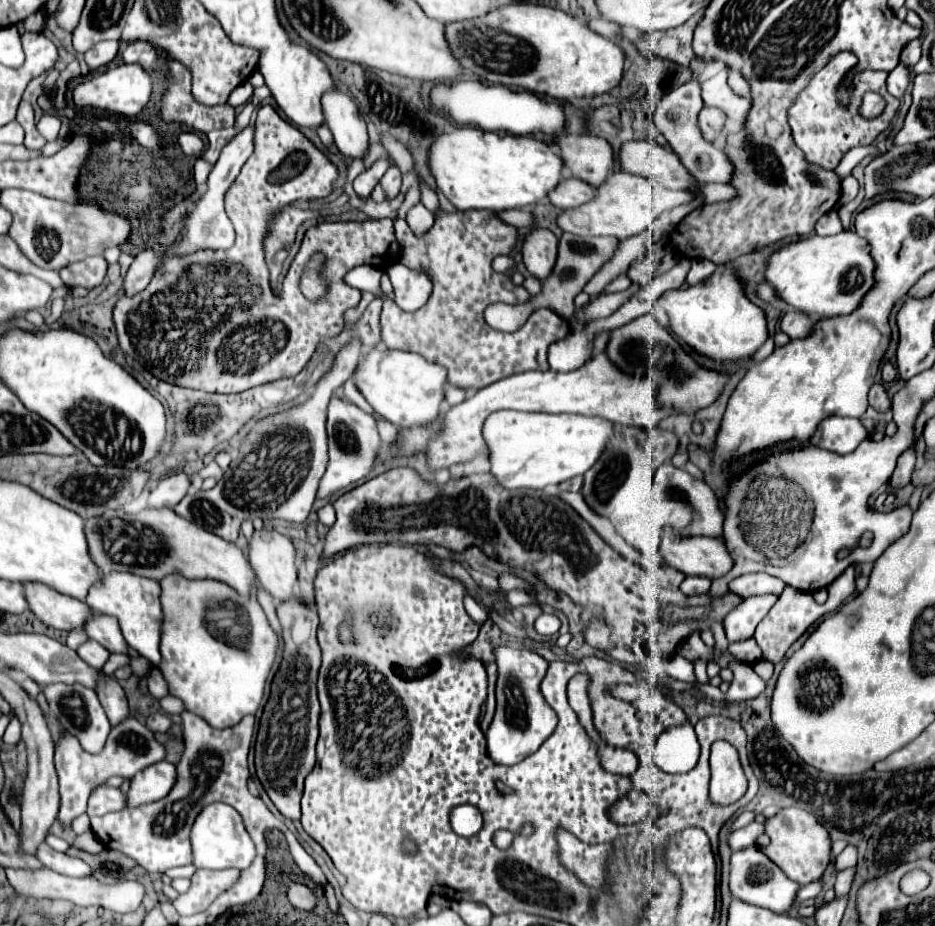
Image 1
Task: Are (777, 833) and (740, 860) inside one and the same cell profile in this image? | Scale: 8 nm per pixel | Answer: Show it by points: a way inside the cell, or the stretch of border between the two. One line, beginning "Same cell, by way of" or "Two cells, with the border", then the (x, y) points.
Two cells, with the border (760, 845), (763, 853), (775, 865), (778, 865), (789, 879), (795, 880), (795, 883), (798, 883), (800, 886)

